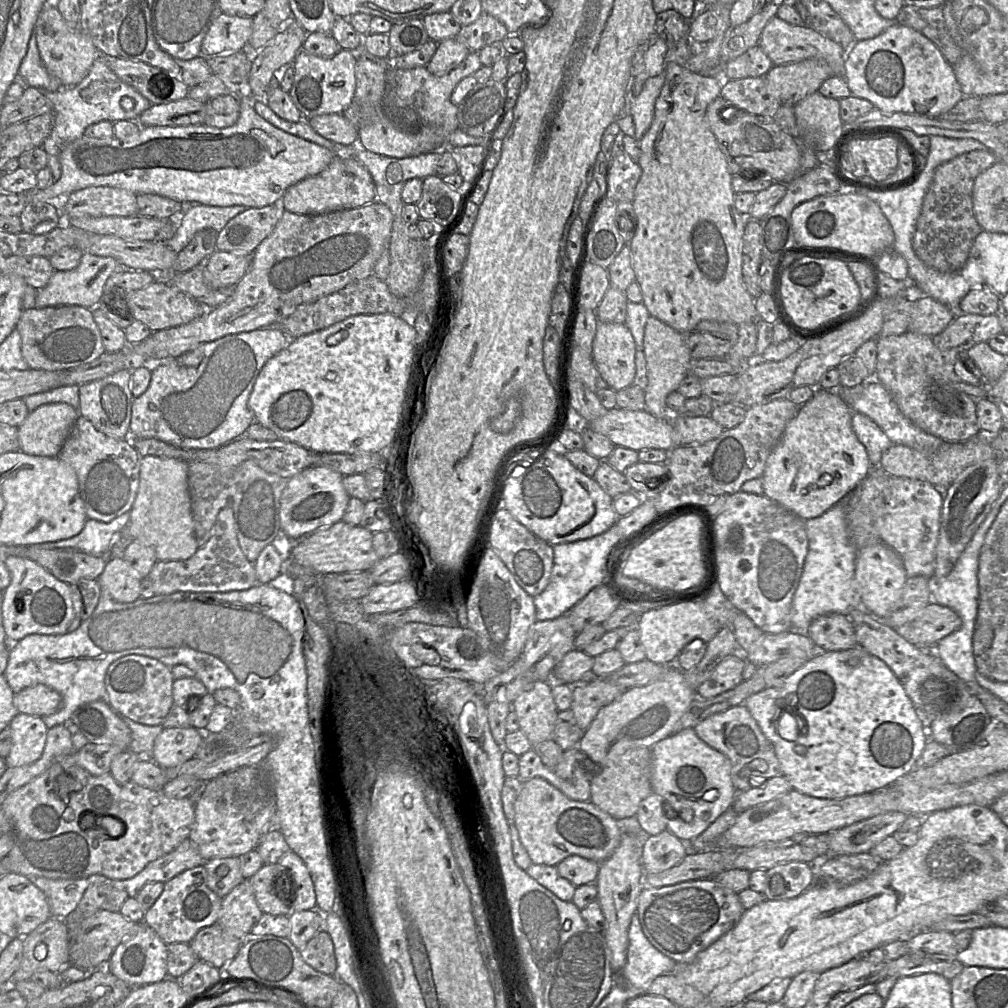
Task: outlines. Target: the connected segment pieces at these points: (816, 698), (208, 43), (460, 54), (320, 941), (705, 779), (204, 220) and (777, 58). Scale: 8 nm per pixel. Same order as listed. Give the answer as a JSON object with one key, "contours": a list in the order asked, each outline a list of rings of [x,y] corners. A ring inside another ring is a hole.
{"contours":[[[[859,646],[843,651],[818,652],[801,668],[791,674],[781,686],[765,688],[753,694],[745,700],[743,705],[755,719],[765,737],[772,743],[780,764],[781,774],[790,783],[792,789],[820,799],[844,799],[878,791],[895,783],[914,769],[916,761],[921,756],[929,740],[925,719],[915,709],[897,677],[882,660],[867,653]],[[783,712],[791,713],[797,722],[800,735],[795,741],[785,740],[778,733],[777,720]],[[797,745],[806,748],[805,755],[800,755],[796,752]]],[[[222,13],[214,20],[201,45],[201,54],[212,57],[242,51],[253,27],[251,17]]],[[[449,38],[438,43],[437,50],[426,65],[436,76],[444,76],[458,67],[470,54],[470,50],[456,38]]],[[[326,931],[317,932],[300,950],[303,960],[315,970],[326,975],[334,975],[336,958],[330,935]]],[[[692,728],[675,732],[651,748],[651,786],[653,794],[664,804],[667,831],[687,844],[697,839],[718,817],[730,809],[738,793],[732,781],[730,760],[702,741]]],[[[195,204],[178,216],[175,232],[166,245],[178,254],[197,232],[210,228],[218,233],[228,221],[245,209],[246,207],[241,205],[222,207]]],[[[774,16],[764,27],[759,44],[773,64],[784,65],[809,58],[824,59],[832,69],[833,75],[844,76],[844,63],[847,51],[840,44],[805,25],[792,25]]]]}

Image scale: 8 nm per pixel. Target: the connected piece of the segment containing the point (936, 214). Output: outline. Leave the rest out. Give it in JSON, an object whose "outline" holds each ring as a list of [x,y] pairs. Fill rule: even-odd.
{"outline":[[[990,150],[964,153],[938,166],[923,201],[912,246],[917,257],[927,266],[943,273],[964,267],[976,237],[983,231],[978,224],[972,201],[976,177],[997,162]]]}

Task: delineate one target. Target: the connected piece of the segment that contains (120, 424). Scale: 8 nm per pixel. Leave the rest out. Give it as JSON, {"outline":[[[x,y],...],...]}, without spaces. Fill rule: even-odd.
{"outline":[[[120,370],[112,375],[80,385],[79,414],[87,418],[100,432],[115,439],[129,438],[132,403],[131,392],[132,371]]]}

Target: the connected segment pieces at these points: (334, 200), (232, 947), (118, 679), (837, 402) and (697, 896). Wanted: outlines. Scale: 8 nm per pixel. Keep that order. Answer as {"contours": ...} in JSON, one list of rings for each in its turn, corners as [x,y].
{"contours":[[[[335,156],[322,172],[287,188],[278,203],[284,210],[296,214],[325,214],[362,207],[374,201],[376,188],[367,168],[355,158],[342,159]]],[[[218,923],[201,929],[189,942],[199,961],[220,969],[238,953],[244,941],[228,935]]],[[[128,655],[110,664],[105,677],[106,701],[120,716],[148,725],[162,725],[174,705],[171,668],[141,655]]],[[[815,388],[813,397],[800,406],[798,414],[786,425],[779,443],[769,455],[762,475],[763,494],[803,520],[821,516],[845,498],[872,469],[865,446],[852,428],[853,411],[835,390]]],[[[714,878],[691,880],[671,886],[644,886],[638,897],[636,914],[648,941],[677,964],[690,963],[740,920],[745,909],[738,893]]]]}

